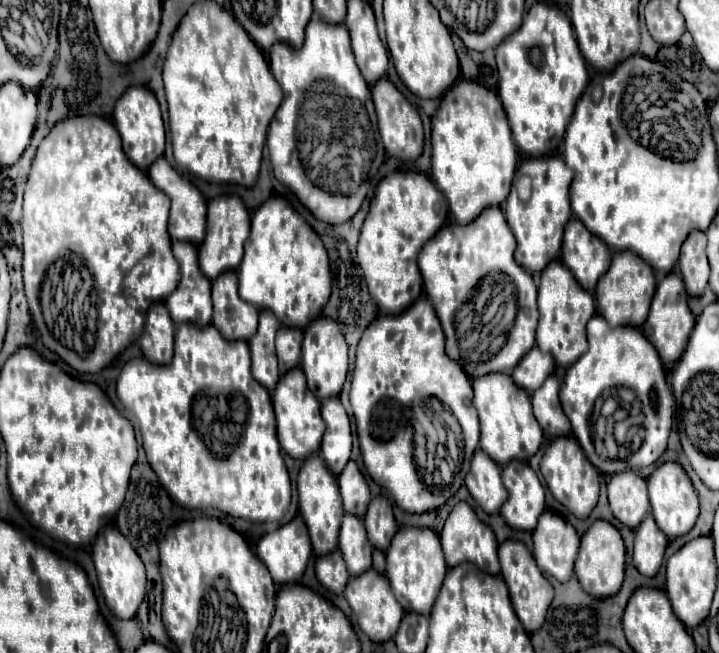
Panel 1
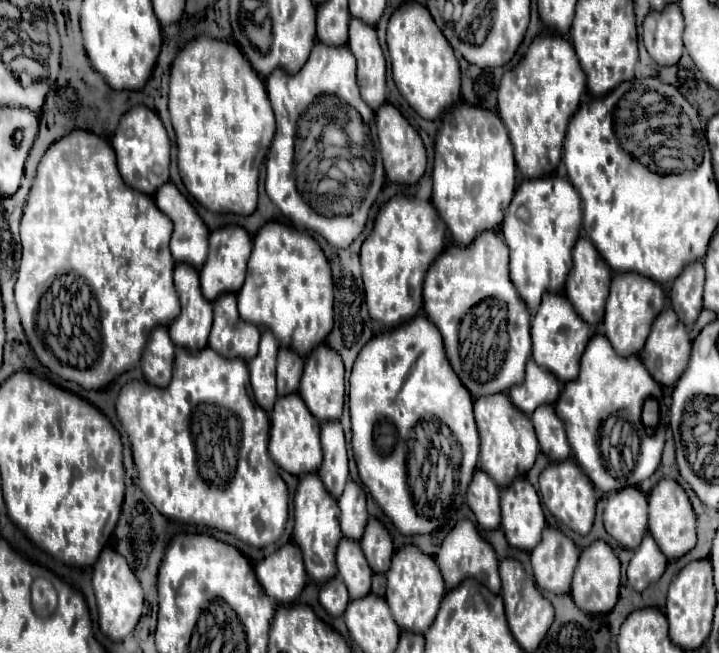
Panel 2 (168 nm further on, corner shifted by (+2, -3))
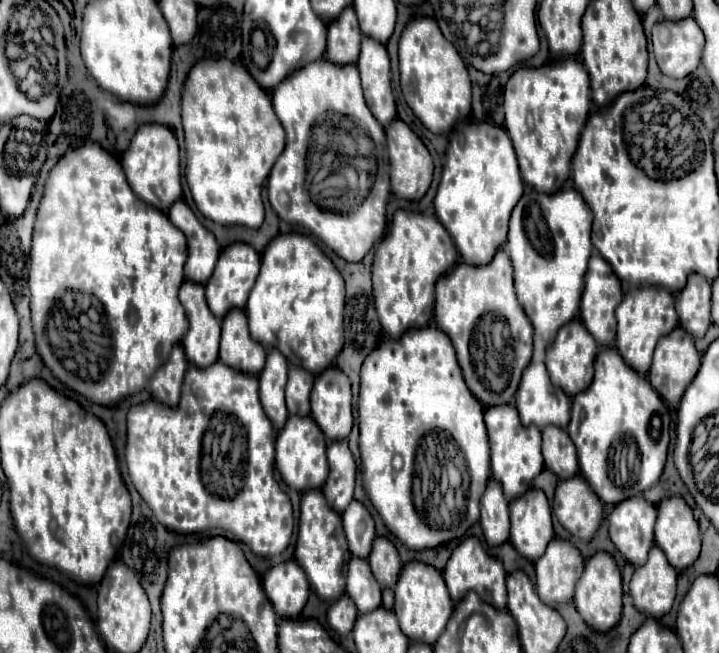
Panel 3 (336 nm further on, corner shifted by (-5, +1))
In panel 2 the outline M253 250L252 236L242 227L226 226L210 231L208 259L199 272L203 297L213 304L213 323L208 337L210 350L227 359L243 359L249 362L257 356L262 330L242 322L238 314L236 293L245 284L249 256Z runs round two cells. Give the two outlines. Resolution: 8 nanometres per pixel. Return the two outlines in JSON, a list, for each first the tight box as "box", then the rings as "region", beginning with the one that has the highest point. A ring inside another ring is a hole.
[{"box":[199,226,253,303],"region":[[[226,226],[210,231],[208,259],[199,272],[201,292],[210,303],[225,293],[236,294],[245,284],[249,256],[253,250],[252,236],[242,227]]]},{"box":[208,294,262,362],"region":[[[236,294],[218,296],[213,304],[213,323],[208,337],[210,350],[227,359],[249,362],[257,356],[262,330],[242,322],[238,314]]]}]

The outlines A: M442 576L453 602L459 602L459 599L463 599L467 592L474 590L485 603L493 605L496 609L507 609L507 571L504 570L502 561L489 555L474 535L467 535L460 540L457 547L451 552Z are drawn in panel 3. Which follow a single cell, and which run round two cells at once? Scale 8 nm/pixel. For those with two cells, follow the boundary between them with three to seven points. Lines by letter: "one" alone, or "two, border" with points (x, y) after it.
A: one

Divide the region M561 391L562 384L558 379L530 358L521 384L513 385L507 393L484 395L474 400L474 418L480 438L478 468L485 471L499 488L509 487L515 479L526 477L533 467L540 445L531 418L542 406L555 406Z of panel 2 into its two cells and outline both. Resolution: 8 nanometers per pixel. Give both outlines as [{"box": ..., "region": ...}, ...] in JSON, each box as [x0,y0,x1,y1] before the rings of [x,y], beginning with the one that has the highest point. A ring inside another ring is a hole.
[{"box":[507,358,562,418],"region":[[[530,358],[521,384],[513,385],[507,394],[517,410],[526,418],[532,418],[542,406],[555,406],[561,391],[562,384],[558,379],[549,374],[549,371],[542,370],[542,367],[537,366],[533,358]]]},{"box":[474,392,540,488],"region":[[[506,392],[476,398],[474,418],[480,438],[478,468],[485,471],[499,488],[509,487],[515,479],[526,477],[540,452],[531,418],[526,418],[513,406]]]}]

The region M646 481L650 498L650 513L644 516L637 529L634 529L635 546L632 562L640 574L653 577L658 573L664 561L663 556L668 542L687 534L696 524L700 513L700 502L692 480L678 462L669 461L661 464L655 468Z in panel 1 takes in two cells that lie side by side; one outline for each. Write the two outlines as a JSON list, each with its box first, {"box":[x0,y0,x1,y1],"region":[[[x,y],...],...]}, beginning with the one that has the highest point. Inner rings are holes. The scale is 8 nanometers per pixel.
[{"box":[646,461,700,541],"region":[[[669,461],[655,468],[646,481],[650,498],[650,513],[655,518],[659,529],[668,536],[670,541],[687,534],[696,524],[700,513],[700,502],[687,471],[678,462]]]},{"box":[633,513,668,577],"region":[[[652,513],[644,516],[637,529],[634,529],[633,565],[645,577],[653,577],[663,563],[663,556],[668,547],[668,536],[659,529]]]}]

